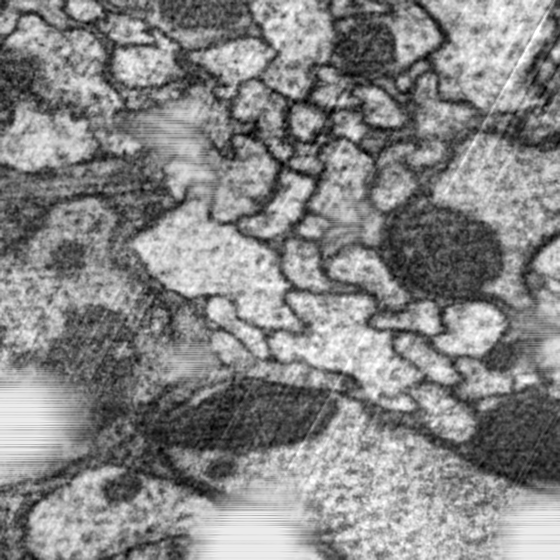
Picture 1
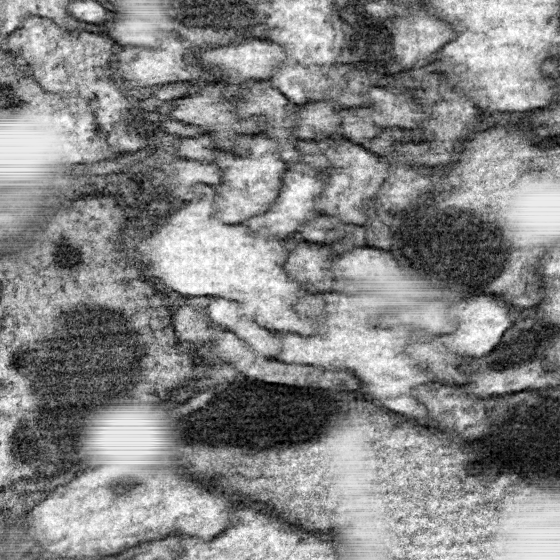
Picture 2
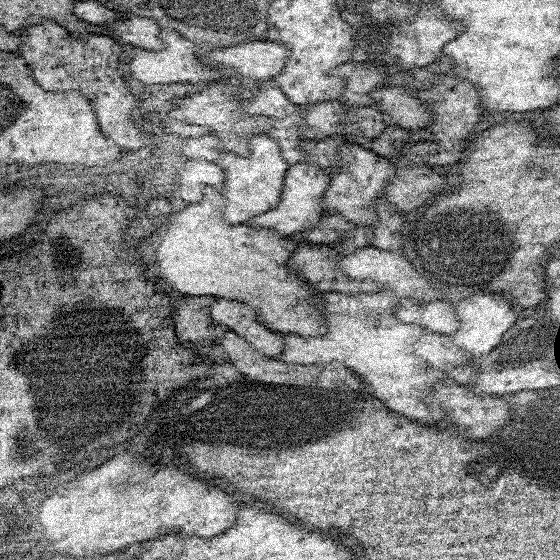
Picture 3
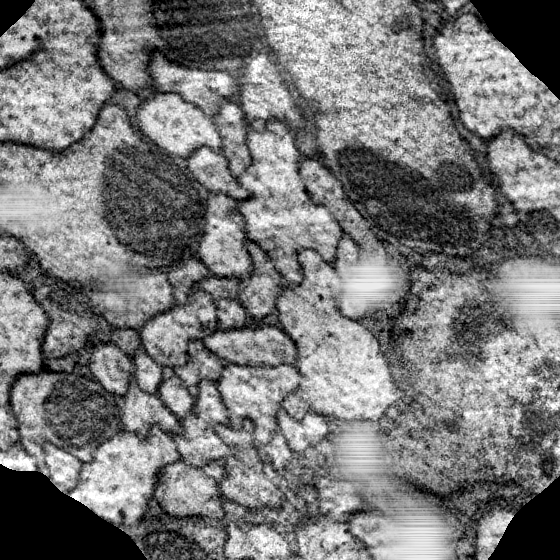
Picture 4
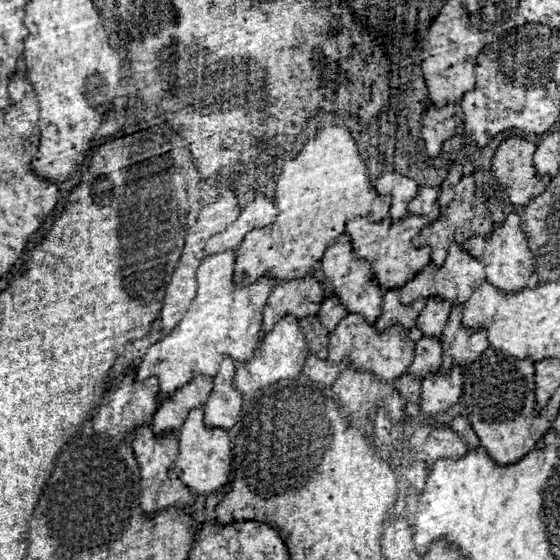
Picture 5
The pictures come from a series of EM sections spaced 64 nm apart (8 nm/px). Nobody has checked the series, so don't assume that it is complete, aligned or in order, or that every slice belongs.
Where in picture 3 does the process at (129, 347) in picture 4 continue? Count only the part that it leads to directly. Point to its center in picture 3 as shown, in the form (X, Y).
(391, 144)

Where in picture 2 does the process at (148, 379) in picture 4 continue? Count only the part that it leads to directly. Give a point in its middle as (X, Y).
(357, 125)

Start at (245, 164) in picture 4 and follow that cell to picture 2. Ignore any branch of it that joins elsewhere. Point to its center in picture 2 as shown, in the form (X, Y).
(424, 348)

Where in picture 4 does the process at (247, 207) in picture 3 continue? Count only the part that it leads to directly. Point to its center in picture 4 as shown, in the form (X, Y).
(255, 392)

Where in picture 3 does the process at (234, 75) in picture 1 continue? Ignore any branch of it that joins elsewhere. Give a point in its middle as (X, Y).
(255, 63)

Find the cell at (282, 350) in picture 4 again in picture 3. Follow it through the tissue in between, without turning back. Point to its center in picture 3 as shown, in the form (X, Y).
(302, 208)

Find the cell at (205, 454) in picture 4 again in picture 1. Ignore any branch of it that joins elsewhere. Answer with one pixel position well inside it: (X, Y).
(257, 104)

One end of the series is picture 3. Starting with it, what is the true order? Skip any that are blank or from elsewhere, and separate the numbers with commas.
3, 2, 1, 5, 4

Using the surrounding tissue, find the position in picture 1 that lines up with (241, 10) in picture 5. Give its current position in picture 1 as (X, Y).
(18, 356)

